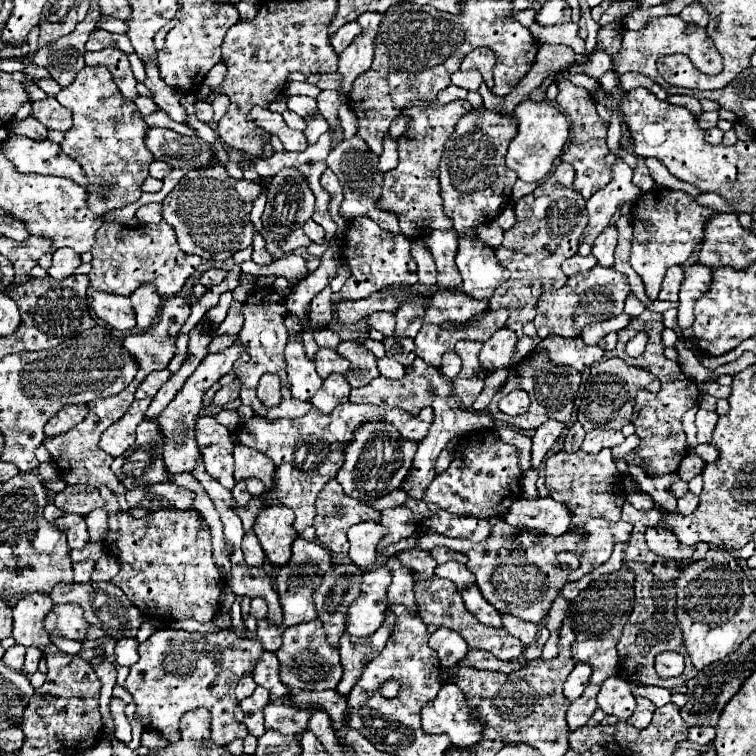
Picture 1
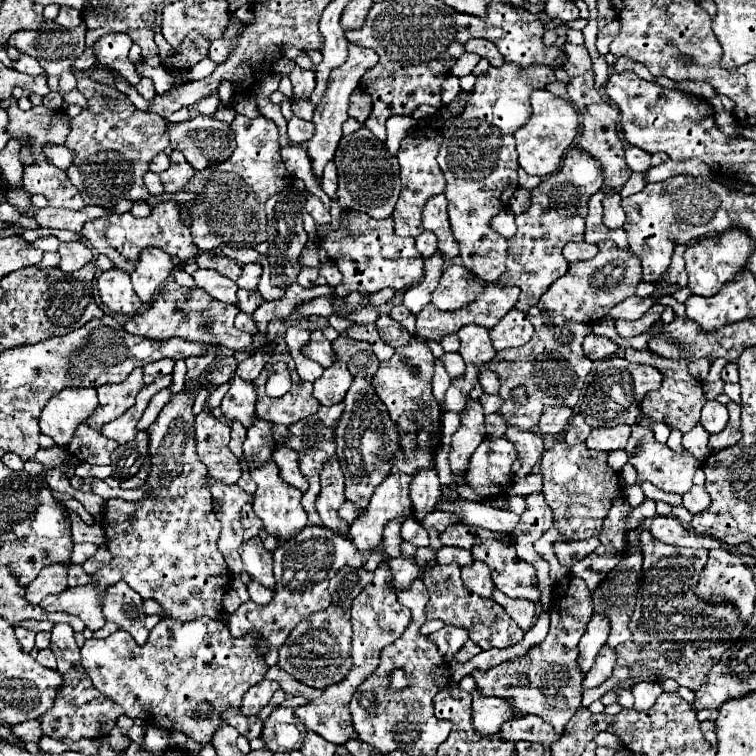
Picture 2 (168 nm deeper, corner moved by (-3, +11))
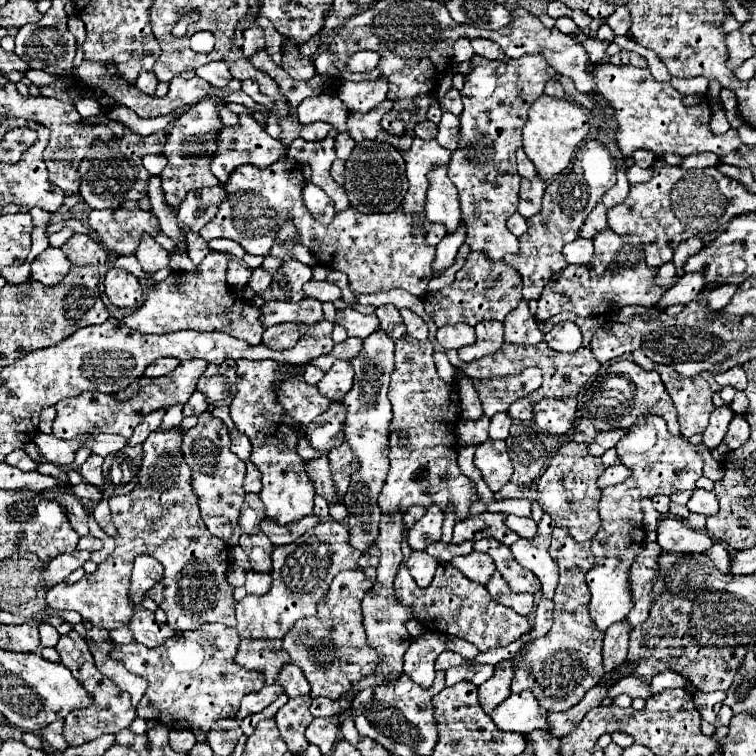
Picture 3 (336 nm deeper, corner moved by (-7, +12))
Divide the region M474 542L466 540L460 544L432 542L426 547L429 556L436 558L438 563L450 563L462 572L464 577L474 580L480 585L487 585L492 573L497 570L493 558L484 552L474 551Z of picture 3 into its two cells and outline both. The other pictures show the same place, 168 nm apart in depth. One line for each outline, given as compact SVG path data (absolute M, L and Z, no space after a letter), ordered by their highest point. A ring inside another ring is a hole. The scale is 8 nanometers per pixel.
M466 540L460 544L445 544L444 542L432 542L432 544L426 547L426 551L429 556L436 558L438 563L450 563L453 556L464 556L474 551L474 542Z
M478 551L464 556L453 556L450 564L460 570L464 577L474 580L480 585L487 585L492 573L497 570L493 558L487 553Z

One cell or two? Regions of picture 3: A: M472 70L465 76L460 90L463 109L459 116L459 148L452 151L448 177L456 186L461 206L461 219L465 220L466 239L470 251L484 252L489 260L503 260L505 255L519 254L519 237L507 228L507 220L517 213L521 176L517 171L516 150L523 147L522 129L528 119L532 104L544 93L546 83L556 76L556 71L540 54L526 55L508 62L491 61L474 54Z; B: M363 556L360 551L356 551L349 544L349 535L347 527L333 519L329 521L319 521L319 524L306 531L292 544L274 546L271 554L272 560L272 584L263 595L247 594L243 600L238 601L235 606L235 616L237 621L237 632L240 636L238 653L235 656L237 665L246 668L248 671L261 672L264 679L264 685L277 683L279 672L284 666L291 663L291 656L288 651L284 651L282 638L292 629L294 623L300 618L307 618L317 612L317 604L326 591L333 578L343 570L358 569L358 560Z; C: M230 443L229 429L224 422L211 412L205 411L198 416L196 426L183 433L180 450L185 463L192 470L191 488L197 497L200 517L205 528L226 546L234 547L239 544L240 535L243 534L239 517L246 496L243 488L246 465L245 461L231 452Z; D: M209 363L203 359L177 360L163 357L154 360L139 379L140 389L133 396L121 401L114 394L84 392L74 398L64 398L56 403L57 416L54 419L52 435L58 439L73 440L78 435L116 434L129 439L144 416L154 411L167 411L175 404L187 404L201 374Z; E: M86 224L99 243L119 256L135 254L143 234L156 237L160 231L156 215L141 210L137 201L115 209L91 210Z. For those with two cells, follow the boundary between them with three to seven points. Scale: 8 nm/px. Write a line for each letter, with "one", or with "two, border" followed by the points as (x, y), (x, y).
A: one
B: two, border (241, 639), (261, 639), (280, 639)
C: one
D: two, border (180, 360), (175, 368), (167, 374), (155, 377), (143, 375)
E: one

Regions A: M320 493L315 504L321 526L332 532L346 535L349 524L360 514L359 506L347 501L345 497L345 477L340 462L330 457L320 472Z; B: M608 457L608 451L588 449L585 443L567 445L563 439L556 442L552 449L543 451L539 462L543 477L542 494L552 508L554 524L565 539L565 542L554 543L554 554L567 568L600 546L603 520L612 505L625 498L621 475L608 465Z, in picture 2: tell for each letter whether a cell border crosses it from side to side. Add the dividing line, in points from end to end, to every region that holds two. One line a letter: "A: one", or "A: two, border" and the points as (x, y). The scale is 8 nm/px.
A: two, border (346, 500), (339, 507), (338, 515), (348, 524)
B: two, border (598, 536), (590, 536), (587, 539), (565, 539)

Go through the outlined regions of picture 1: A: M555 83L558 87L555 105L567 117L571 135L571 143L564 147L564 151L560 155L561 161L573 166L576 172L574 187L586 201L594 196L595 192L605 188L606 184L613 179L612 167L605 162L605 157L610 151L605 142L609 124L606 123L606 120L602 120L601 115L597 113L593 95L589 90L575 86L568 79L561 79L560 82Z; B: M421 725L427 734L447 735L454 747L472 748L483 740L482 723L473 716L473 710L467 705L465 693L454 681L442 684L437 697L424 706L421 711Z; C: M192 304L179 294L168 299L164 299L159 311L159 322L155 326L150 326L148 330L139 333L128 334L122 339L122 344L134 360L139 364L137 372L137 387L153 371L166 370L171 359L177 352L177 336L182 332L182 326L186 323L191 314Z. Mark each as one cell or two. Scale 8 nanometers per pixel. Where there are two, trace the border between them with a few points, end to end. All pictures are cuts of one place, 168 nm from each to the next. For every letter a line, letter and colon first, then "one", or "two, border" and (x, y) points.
A: one
B: one
C: one

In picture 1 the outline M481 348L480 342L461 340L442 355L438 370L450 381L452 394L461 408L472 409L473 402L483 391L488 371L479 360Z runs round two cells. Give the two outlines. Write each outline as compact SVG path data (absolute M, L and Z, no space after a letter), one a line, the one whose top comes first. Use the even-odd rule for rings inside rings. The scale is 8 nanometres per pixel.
M461 340L456 342L454 350L461 357L462 367L459 374L450 380L452 394L461 408L472 409L473 402L483 391L488 371L481 366L479 354L482 343Z
M454 349L447 350L442 356L442 362L438 370L450 381L461 371L461 357L457 355Z

